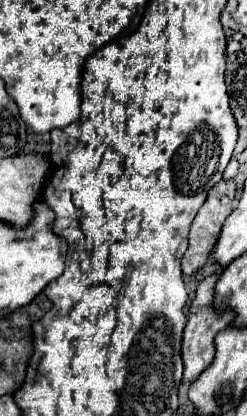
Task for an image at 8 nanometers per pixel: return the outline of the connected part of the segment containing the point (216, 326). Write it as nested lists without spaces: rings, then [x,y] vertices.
[[[217,274],[205,278],[199,286],[197,286],[197,296],[193,298],[193,302],[189,304],[189,312],[187,312],[187,324],[183,330],[183,344],[181,344],[181,358],[183,358],[183,382],[193,382],[211,362],[213,362],[213,354],[215,354],[215,346],[213,346],[213,338],[217,332],[221,332],[223,328],[229,326],[229,318],[217,318],[215,308],[211,306],[213,300],[213,286],[215,286]]]

